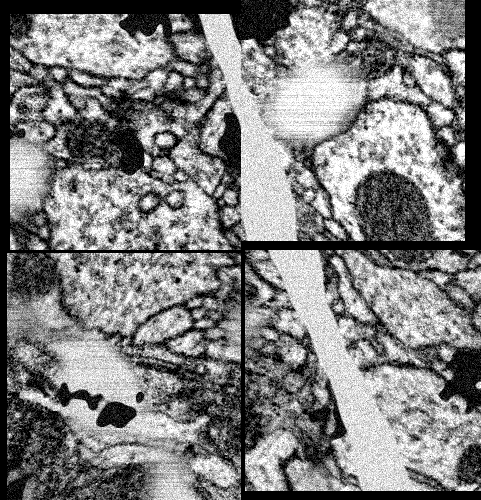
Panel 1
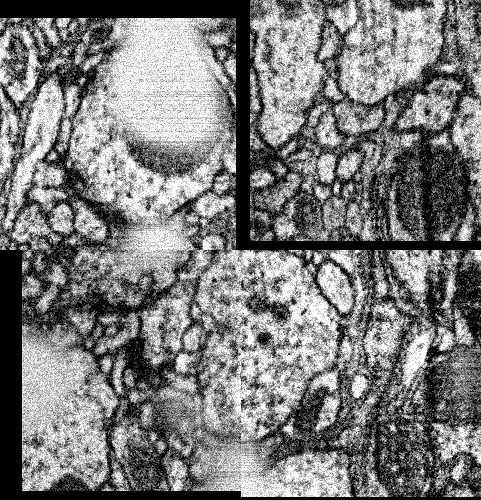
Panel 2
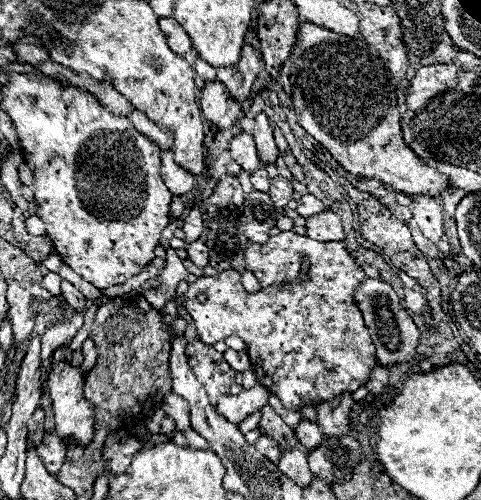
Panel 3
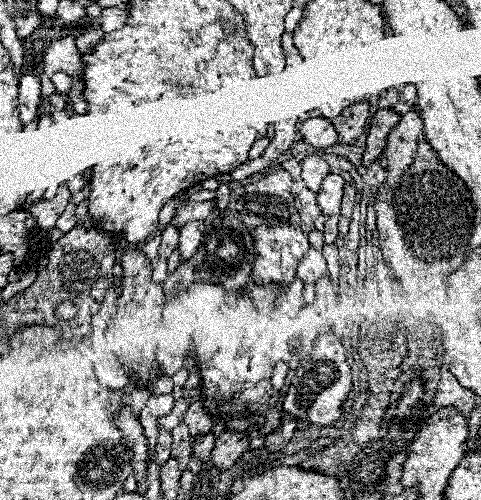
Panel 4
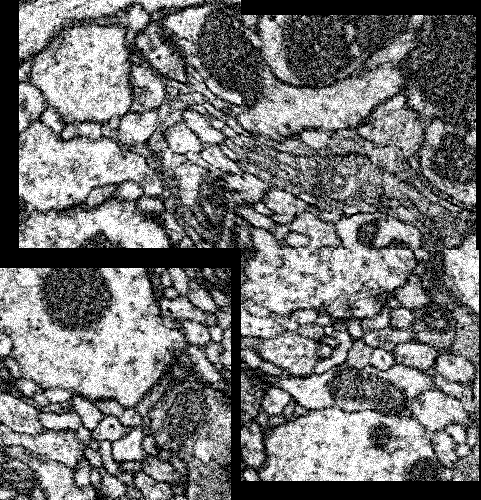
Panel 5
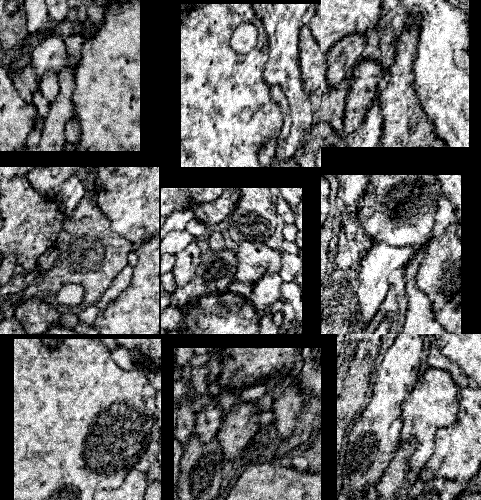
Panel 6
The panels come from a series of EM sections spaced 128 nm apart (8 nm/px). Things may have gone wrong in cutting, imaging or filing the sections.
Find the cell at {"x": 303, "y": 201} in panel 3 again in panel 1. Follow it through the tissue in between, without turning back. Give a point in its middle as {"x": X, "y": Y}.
{"x": 191, "y": 344}

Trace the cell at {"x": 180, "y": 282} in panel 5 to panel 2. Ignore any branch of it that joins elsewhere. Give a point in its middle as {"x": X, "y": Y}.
{"x": 261, "y": 177}

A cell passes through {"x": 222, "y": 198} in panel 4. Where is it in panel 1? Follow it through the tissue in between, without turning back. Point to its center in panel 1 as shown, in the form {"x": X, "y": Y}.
{"x": 336, "y": 230}

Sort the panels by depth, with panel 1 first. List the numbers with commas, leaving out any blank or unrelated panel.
1, 2, 3, 5, 4, 6

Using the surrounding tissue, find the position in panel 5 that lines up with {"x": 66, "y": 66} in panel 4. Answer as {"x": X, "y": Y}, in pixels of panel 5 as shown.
{"x": 37, "y": 393}

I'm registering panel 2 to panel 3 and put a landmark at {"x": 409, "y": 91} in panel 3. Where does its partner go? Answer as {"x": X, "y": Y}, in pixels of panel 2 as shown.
{"x": 479, "y": 235}

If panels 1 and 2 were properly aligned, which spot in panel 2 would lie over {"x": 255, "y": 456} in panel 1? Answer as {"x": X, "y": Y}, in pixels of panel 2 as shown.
{"x": 445, "y": 163}

